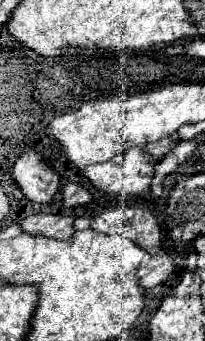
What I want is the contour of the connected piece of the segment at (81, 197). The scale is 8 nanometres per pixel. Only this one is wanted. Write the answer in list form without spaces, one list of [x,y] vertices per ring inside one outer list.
[[[68,183],[64,189],[62,189],[62,203],[66,209],[72,209],[72,207],[80,207],[80,205],[86,205],[92,201],[92,195],[88,193],[86,187],[82,187],[80,183]]]

